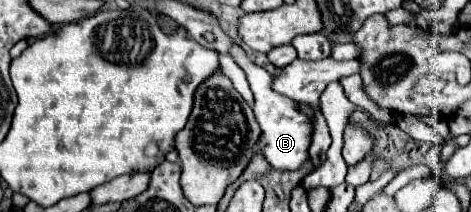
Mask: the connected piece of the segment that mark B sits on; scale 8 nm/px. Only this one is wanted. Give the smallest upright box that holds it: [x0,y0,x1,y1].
[228,44,312,170]

